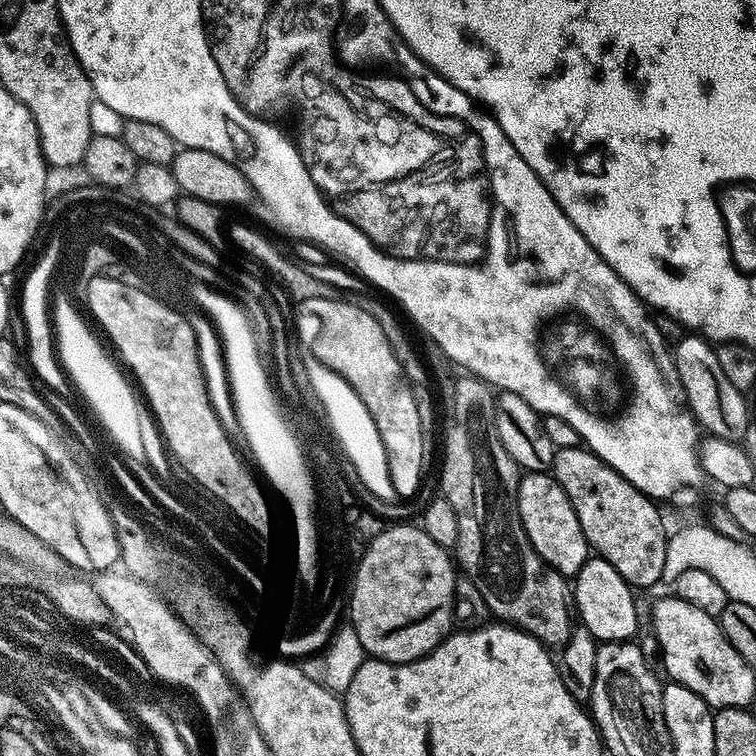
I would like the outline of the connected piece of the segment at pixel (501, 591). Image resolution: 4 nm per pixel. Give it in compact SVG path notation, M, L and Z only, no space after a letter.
M477 376L472 380L460 381L456 402L458 402L458 414L464 416L458 416L459 427L450 430L447 471L444 472L444 483L438 486L440 492L445 489L449 491L446 499L450 502L450 506L454 506L454 514L458 514L460 534L454 556L459 567L482 594L487 611L491 615L496 615L493 617L524 629L543 641L546 646L553 646L552 644L563 646L574 631L574 616L570 611L569 581L554 571L536 553L520 518L508 518L508 524L504 524L504 528L494 522L482 522L484 508L478 504L482 498L478 480L474 480L474 464L470 444L466 440L468 430L466 426L472 414L468 412L470 400L474 400L472 408L476 410L476 400L480 396L490 395L493 391L491 384L478 379Z

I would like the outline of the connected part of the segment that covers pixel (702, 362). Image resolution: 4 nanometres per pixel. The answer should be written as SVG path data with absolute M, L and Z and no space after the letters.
M685 334L681 340L675 341L674 359L688 406L695 413L697 423L713 437L728 441L740 438L750 419L748 404L744 401L746 396L726 379L715 347L699 334Z

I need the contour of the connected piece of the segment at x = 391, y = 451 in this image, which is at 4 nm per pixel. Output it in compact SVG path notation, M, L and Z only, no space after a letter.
M343 299L314 300L310 308L320 319L314 355L330 370L346 378L358 398L362 398L366 410L370 410L370 418L374 418L374 426L378 426L378 434L388 455L388 469L397 497L414 495L424 480L426 435L422 432L422 421L411 386L382 328L366 310L358 305L348 305Z

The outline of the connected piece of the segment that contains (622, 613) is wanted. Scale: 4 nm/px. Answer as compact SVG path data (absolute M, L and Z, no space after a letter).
M589 558L574 578L574 608L579 623L597 642L628 642L635 637L632 635L640 620L636 617L636 600L632 595L632 585L626 583L610 562L599 558Z

